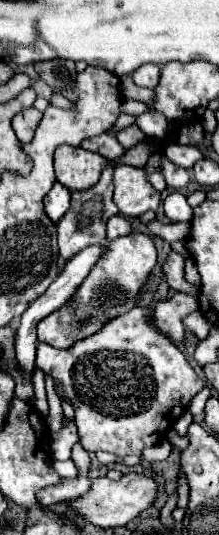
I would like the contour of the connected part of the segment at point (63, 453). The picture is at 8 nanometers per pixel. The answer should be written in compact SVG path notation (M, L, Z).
M62 399L61 404L64 415L69 418L69 424L51 436L51 454L57 460L67 460L71 456L73 446L79 444L79 434L74 423L74 409L71 403Z

